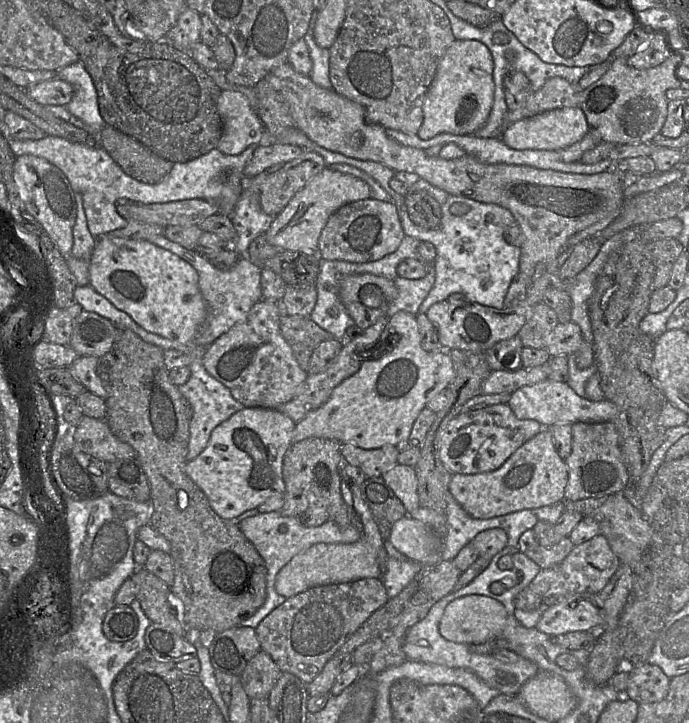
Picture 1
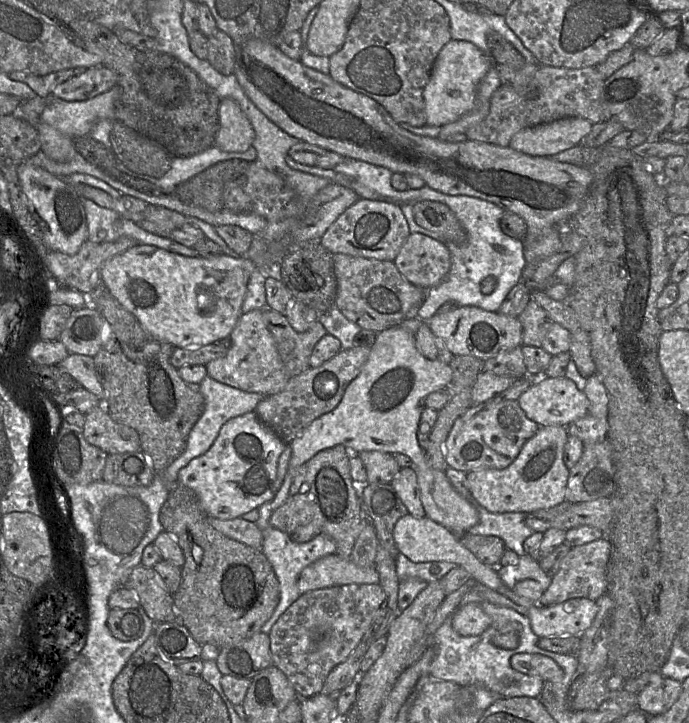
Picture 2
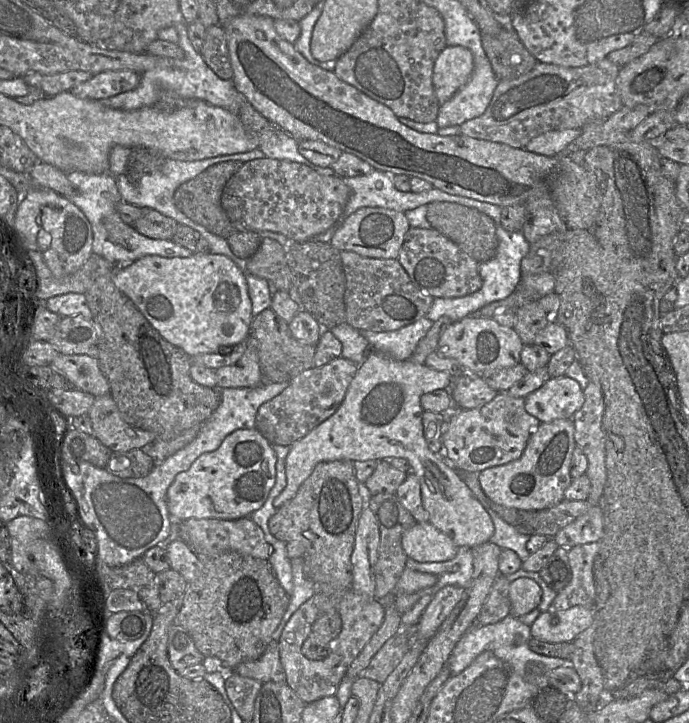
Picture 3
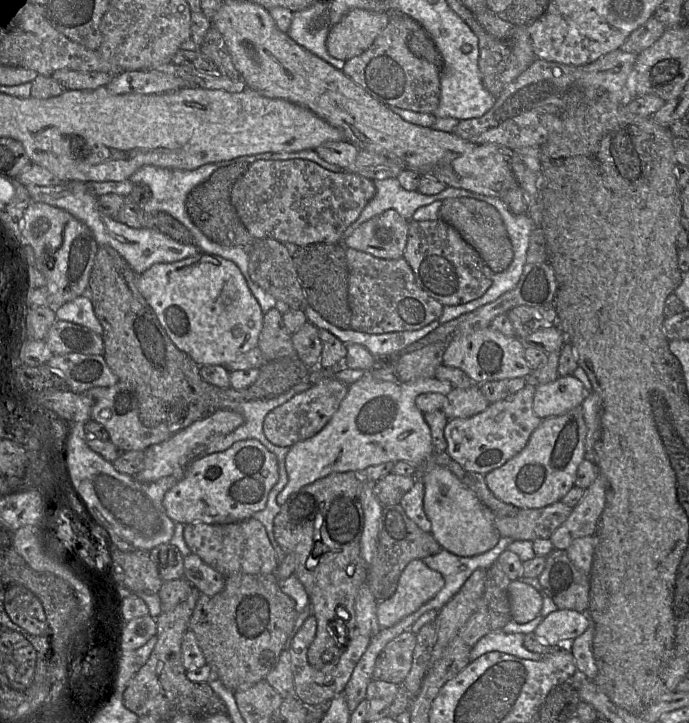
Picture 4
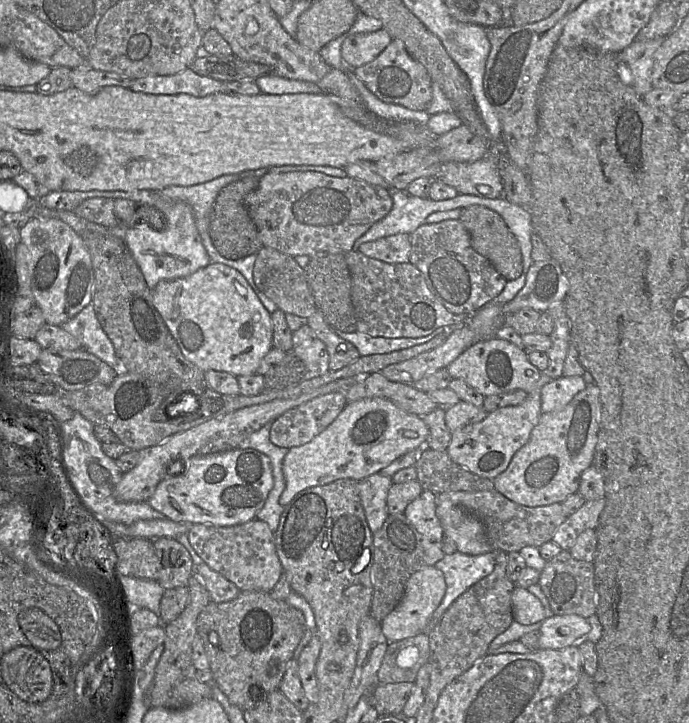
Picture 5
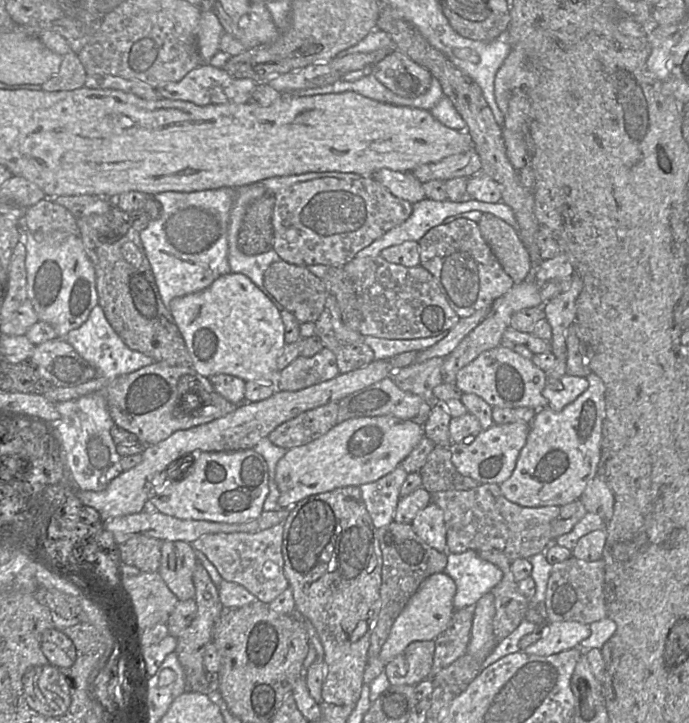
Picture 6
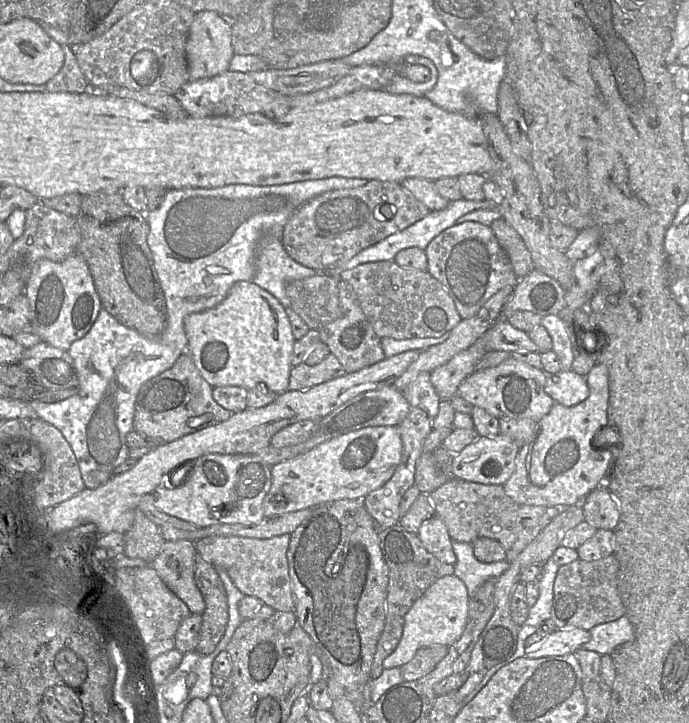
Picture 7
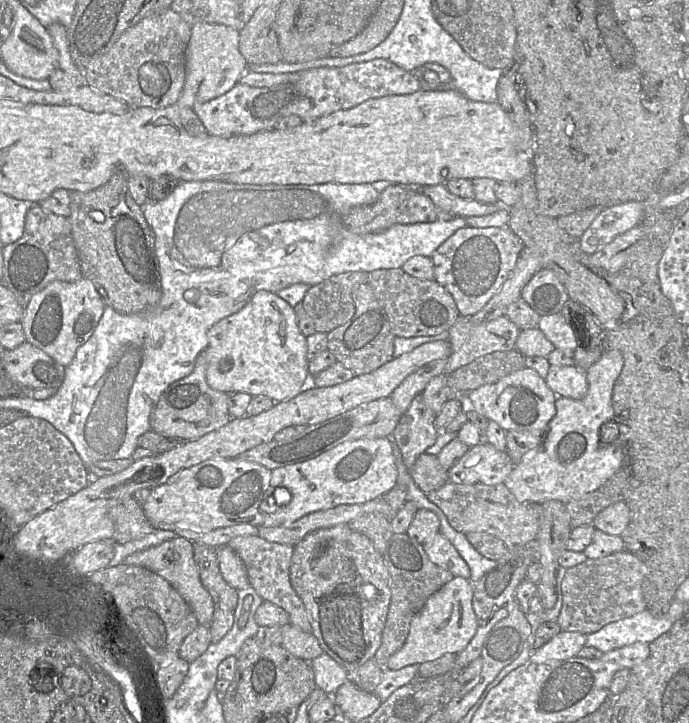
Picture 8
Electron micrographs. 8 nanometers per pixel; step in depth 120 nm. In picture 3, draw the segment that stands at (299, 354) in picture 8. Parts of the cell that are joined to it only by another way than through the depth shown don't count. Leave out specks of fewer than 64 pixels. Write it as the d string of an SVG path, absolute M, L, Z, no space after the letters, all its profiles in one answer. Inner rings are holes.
M195 253L190 257L172 258L146 255L130 264L117 266L113 282L165 340L189 356L219 353L222 347L234 347L250 336L254 317L247 281L241 269L225 255Z

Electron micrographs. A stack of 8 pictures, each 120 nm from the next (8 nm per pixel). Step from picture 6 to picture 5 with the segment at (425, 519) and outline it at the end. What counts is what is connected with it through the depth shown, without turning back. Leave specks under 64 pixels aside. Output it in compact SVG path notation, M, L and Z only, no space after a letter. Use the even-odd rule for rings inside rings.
M423 490L407 505L404 515L423 536L432 542L442 543L444 532L436 515L436 497L432 491Z

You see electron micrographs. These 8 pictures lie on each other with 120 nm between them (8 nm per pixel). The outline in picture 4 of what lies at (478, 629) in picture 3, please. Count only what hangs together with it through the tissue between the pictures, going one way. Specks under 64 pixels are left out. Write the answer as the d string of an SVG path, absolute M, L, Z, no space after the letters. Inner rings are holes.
M502 629L482 637L470 652L471 662L488 652L502 652L520 659L539 661L543 655L531 652L524 647L525 634L506 633Z

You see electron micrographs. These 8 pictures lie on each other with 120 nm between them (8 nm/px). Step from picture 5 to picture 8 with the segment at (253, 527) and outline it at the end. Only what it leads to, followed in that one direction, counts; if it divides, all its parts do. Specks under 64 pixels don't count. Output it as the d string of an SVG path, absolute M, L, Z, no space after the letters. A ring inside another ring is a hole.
M240 536L233 538L226 545L241 558L249 584L264 600L285 610L290 624L304 632L311 633L311 624L305 606L290 583L290 566L294 546L270 542L260 536Z

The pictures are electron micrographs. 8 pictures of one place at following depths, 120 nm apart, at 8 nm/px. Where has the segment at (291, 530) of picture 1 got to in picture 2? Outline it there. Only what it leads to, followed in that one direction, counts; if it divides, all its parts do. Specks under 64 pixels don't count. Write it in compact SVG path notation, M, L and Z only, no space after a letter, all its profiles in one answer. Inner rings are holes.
M268 526L266 529L262 530L261 551L274 570L280 591L279 602L272 616L261 629L261 632L268 634L280 615L301 595L297 586L301 571L319 558L336 553L336 546L331 538L321 533L314 536L308 542L295 543L290 539L288 534L272 526Z

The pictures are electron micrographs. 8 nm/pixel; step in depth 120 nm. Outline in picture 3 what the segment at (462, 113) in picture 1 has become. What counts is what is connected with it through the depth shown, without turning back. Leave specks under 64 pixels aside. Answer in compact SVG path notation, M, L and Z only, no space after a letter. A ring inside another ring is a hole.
M446 46L433 68L433 86L440 106L468 81L474 68L471 51L463 46Z

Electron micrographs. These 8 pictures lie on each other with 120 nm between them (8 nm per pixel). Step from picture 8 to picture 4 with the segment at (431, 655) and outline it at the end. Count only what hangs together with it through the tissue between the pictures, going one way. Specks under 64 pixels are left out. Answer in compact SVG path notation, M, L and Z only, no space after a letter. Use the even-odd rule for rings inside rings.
M412 560L400 575L395 593L377 604L377 619L381 628L394 626L417 611L444 586L441 573L429 568L422 560Z

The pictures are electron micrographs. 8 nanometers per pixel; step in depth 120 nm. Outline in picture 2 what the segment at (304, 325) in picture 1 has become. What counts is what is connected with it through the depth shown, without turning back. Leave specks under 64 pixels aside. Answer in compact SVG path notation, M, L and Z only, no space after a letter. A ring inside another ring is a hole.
M269 308L264 309L263 319L275 340L278 354L287 375L289 377L295 377L308 370L310 368L309 359L313 348L327 334L324 326L316 321L308 330L299 333L292 328L285 315Z

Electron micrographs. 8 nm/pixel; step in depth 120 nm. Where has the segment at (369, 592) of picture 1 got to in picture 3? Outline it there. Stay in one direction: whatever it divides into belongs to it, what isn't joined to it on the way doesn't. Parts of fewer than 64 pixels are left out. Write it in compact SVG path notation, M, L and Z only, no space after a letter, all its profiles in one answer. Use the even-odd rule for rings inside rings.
M346 591L337 605L341 618L341 631L330 640L329 653L322 660L311 660L303 655L302 645L312 625L331 607L331 601L321 593L315 593L292 614L278 640L280 661L286 674L286 683L306 704L327 696L334 696L345 678L347 670L364 646L380 628L384 619L384 606L375 597Z

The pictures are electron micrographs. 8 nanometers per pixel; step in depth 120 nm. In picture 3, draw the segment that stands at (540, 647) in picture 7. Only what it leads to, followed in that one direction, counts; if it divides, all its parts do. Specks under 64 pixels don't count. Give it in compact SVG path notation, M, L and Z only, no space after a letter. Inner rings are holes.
M577 605L565 610L542 612L530 630L533 638L545 642L572 642L593 620L594 608Z

